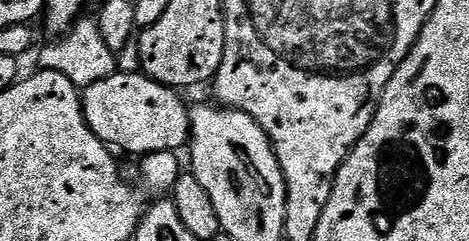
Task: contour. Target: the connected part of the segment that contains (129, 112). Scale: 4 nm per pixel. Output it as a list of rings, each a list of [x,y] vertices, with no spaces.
[[[121,70],[83,88],[84,120],[90,129],[109,148],[121,147],[137,157],[163,151],[179,152],[180,147],[187,148],[192,133],[189,104],[184,104],[176,96],[179,94],[165,83],[159,83],[143,73],[135,74]]]

